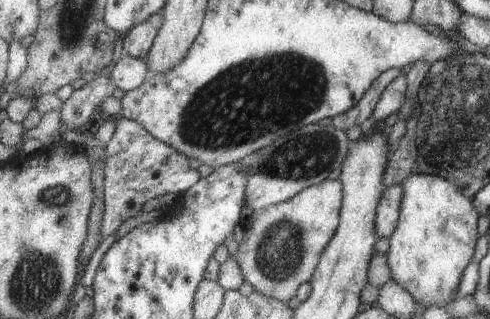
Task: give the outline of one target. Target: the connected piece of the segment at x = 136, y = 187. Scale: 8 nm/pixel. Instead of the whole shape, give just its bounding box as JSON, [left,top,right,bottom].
[101,117,199,240]

